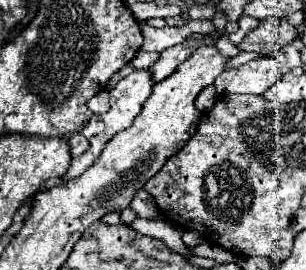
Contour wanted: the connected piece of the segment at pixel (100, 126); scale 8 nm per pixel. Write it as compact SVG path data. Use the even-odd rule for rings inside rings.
M136 69L134 73L130 73L128 77L124 77L112 91L110 91L110 111L108 113L104 113L104 115L98 115L98 117L92 117L86 125L84 125L84 129L82 129L82 133L84 133L84 137L90 141L90 147L88 147L88 151L86 153L82 153L80 157L76 157L76 159L72 159L72 163L70 163L70 167L68 167L68 171L66 171L66 175L64 177L58 177L58 179L48 179L46 183L42 183L42 187L36 191L36 193L40 193L40 191L44 191L44 189L52 189L52 187L58 187L60 183L64 183L64 181L72 181L72 179L76 179L76 177L80 177L98 157L100 157L100 153L102 153L102 149L104 149L104 145L116 135L116 133L120 133L120 131L124 131L124 129L128 129L130 125L132 125L132 121L134 121L134 117L140 113L140 109L142 109L142 105L146 103L146 99L150 97L150 93L152 93L152 87L154 87L154 81L152 81L152 75L150 75L150 71L148 69Z

